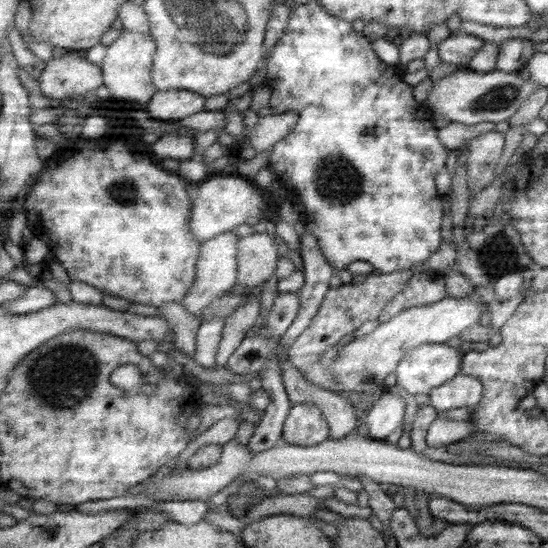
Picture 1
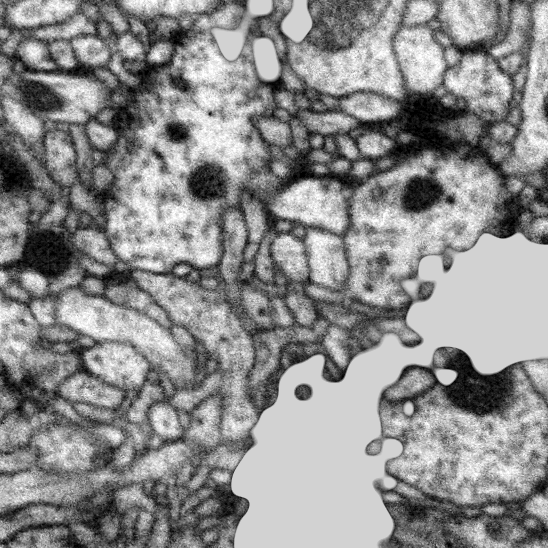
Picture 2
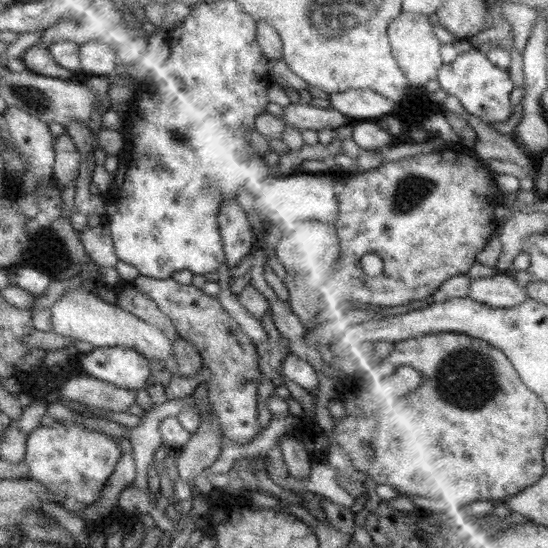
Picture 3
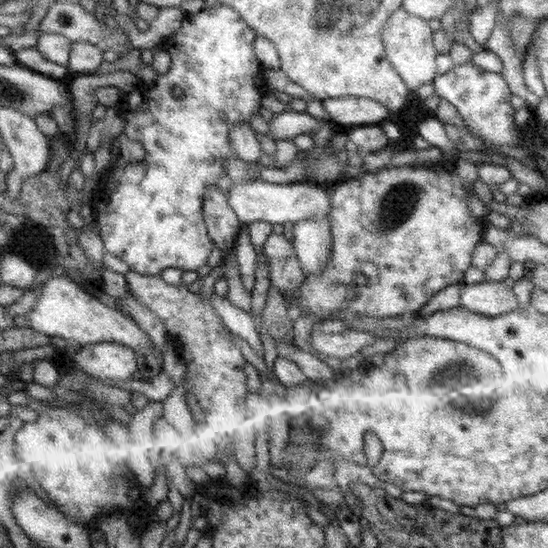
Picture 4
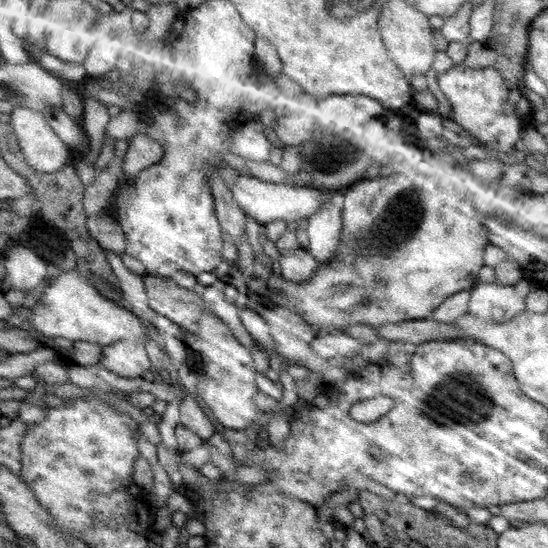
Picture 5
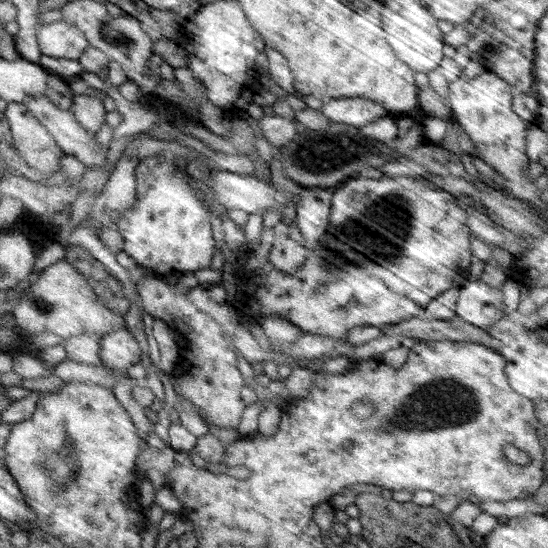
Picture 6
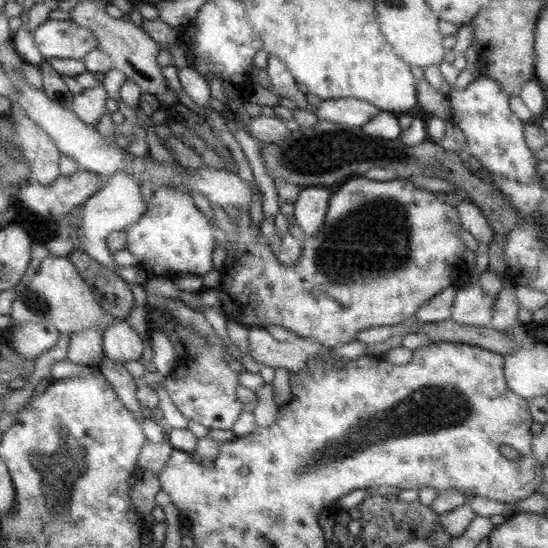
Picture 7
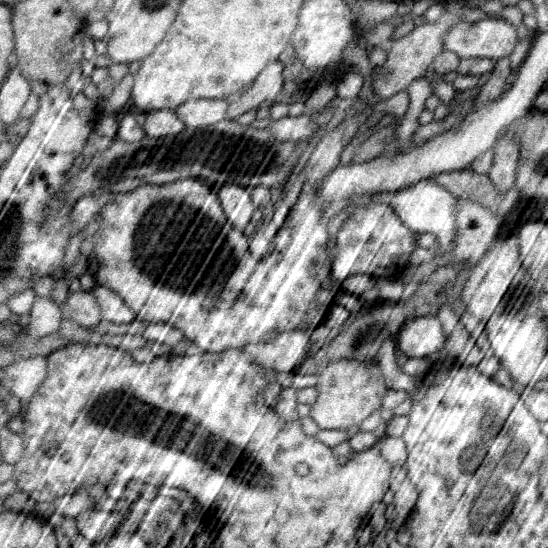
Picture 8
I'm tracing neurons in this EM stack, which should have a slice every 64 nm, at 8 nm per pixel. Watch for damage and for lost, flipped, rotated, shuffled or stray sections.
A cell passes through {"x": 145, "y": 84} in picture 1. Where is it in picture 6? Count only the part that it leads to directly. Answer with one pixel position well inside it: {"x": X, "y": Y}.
{"x": 413, "y": 33}

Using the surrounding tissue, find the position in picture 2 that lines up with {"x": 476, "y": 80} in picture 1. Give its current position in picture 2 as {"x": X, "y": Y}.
{"x": 71, "y": 80}

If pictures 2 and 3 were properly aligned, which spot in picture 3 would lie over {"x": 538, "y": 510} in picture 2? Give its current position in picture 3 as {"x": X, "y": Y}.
{"x": 534, "y": 505}

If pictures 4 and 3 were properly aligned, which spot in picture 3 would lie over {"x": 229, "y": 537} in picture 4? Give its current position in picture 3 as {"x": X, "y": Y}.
{"x": 226, "y": 543}

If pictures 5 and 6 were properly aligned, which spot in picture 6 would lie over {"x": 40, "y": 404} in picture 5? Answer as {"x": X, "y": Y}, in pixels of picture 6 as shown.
{"x": 32, "y": 401}

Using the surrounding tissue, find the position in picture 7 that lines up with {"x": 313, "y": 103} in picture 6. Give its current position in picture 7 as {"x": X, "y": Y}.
{"x": 313, "y": 103}

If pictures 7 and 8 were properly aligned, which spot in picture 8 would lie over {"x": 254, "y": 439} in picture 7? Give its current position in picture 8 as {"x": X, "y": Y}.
{"x": 293, "y": 439}

